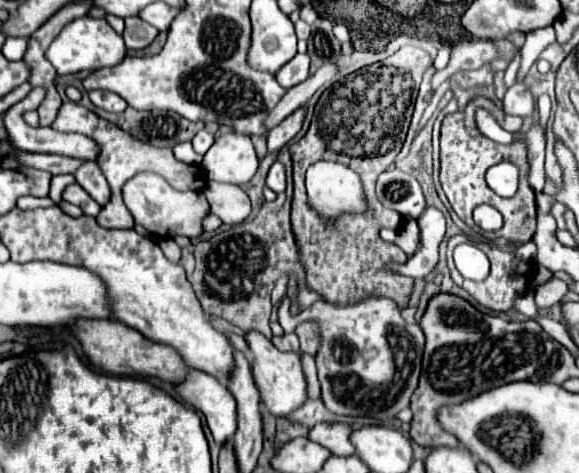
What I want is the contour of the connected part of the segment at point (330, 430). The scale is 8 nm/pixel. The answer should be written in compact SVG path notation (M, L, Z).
M320 422L314 428L310 428L308 440L322 444L334 456L350 456L350 454L354 454L354 446L350 444L350 432L352 432L352 428L348 424Z

